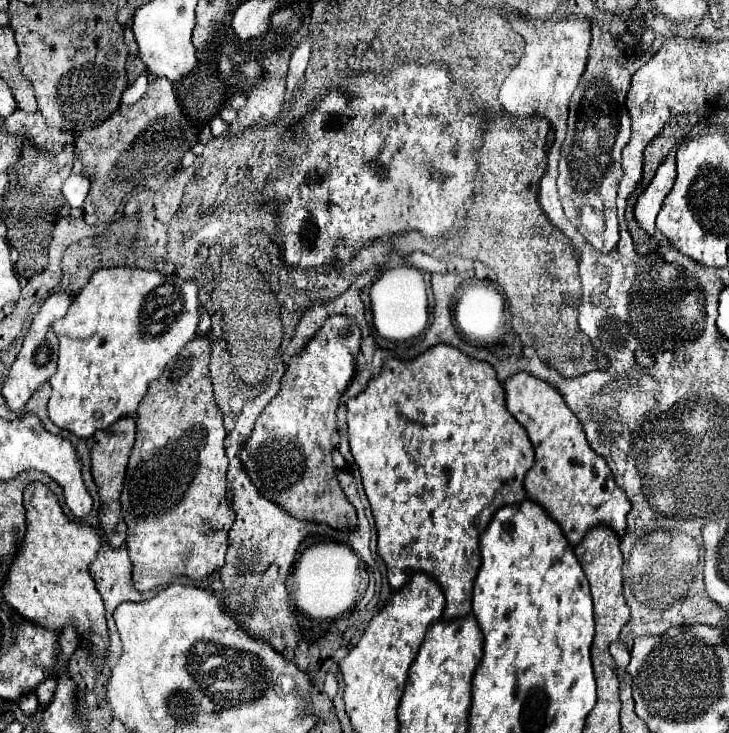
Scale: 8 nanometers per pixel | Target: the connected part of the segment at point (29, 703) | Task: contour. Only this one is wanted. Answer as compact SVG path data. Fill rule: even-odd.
M29 693L27 697L21 697L19 699L19 707L25 715L33 715L37 709L39 709L39 701L37 701L37 695L35 693Z

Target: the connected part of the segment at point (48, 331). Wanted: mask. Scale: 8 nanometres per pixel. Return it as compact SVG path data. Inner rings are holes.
M55 293L51 295L43 307L39 309L39 313L33 317L33 323L25 335L25 341L23 341L23 347L17 355L17 359L13 361L11 369L9 369L9 375L5 377L5 383L1 387L1 393L7 401L7 407L11 411L21 411L25 407L25 403L31 399L31 395L37 391L37 387L45 381L49 381L53 375L55 375L55 369L57 369L57 353L59 353L59 341L57 341L57 335L53 333L51 325L53 321L65 317L69 305L71 305L71 297L67 293Z

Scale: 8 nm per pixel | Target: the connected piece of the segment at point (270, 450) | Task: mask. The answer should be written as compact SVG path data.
M333 315L325 321L319 333L307 343L303 353L295 355L287 365L287 371L281 381L281 391L271 399L267 409L259 415L255 429L245 443L245 451L249 459L245 461L247 475L251 477L253 485L259 493L273 501L275 505L283 507L291 517L309 521L309 523L323 523L337 531L353 531L357 527L357 513L355 507L347 501L337 481L337 467L331 461L331 435L337 429L337 407L341 395L349 387L349 381L355 373L355 359L359 355L361 345L361 331L355 319L347 315Z

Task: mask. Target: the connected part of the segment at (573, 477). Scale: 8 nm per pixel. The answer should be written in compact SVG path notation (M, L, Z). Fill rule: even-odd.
M527 373L509 377L503 387L509 413L525 427L535 447L535 465L529 469L523 483L527 499L541 505L547 515L557 521L573 547L597 525L607 525L623 537L627 527L625 517L631 511L631 503L615 485L607 461L589 447L581 423L573 417L571 409L567 409L559 391Z

